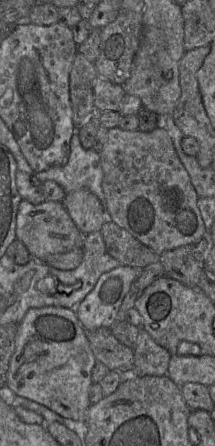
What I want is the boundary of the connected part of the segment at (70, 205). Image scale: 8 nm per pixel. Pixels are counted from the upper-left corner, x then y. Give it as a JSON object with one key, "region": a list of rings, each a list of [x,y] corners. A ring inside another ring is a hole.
{"region":[[[79,189],[66,194],[62,202],[81,233],[88,235],[102,229],[103,207],[95,194]]]}

